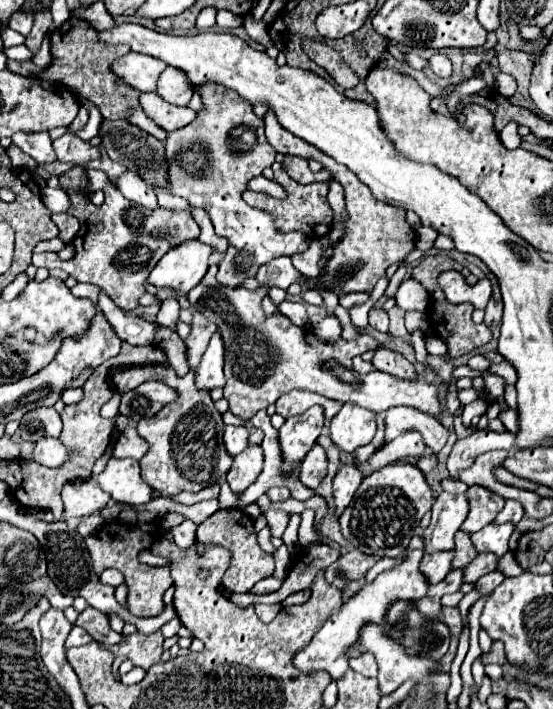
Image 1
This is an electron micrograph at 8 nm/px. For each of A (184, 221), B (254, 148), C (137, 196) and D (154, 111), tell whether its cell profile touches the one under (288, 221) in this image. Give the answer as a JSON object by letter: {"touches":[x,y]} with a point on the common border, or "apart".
{"A":"apart","B":{"touches":[274,217]},"C":"apart","D":"apart"}

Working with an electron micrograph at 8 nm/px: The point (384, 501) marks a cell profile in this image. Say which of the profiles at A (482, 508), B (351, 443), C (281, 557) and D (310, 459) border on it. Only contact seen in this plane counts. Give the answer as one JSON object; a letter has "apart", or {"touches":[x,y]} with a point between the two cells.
{"A":"apart","B":"apart","C":"apart","D":"apart"}

